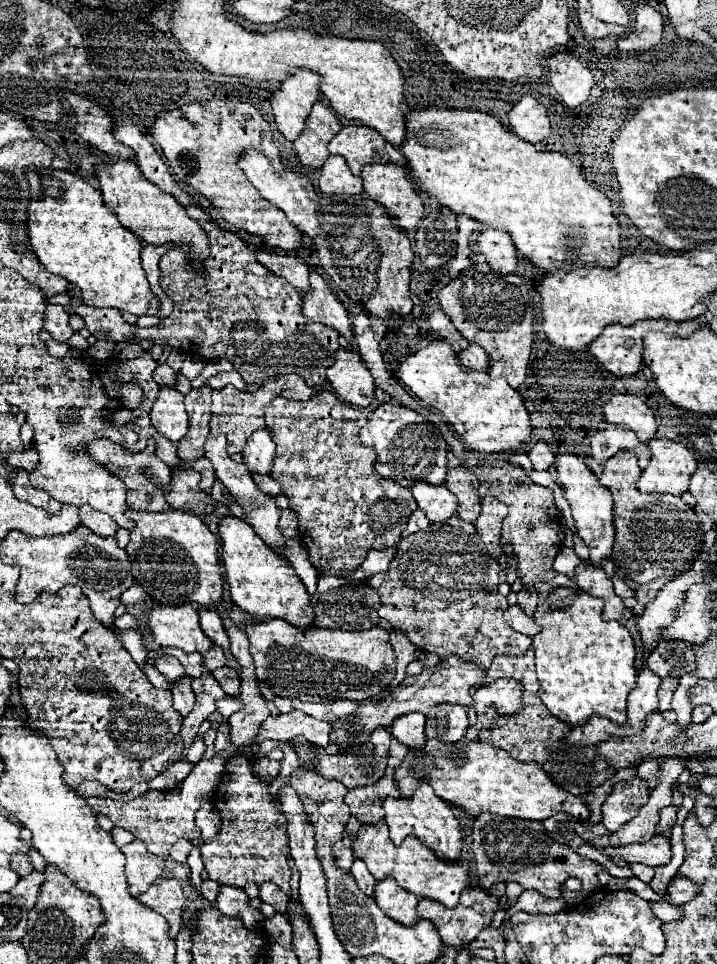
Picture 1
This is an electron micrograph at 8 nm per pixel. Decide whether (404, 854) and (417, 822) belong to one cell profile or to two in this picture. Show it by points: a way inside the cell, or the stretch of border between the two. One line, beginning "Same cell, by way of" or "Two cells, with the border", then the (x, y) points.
Two cells, with the border (385, 820), (390, 831), (391, 841), (396, 846), (399, 846), (408, 836), (415, 836), (431, 849), (439, 859), (445, 860), (447, 863), (462, 861)

